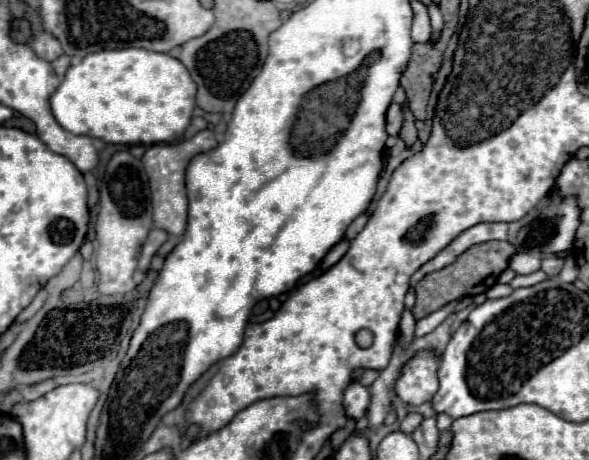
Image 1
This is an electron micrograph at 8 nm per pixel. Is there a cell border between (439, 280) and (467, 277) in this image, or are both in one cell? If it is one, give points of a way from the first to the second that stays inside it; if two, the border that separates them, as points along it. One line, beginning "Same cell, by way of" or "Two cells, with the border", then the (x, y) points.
Same cell, by way of (453, 280)

